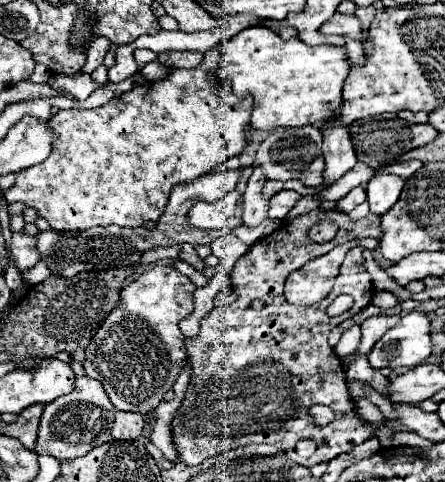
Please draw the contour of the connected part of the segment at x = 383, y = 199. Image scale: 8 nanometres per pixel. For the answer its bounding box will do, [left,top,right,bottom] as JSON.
[366,174,404,214]

